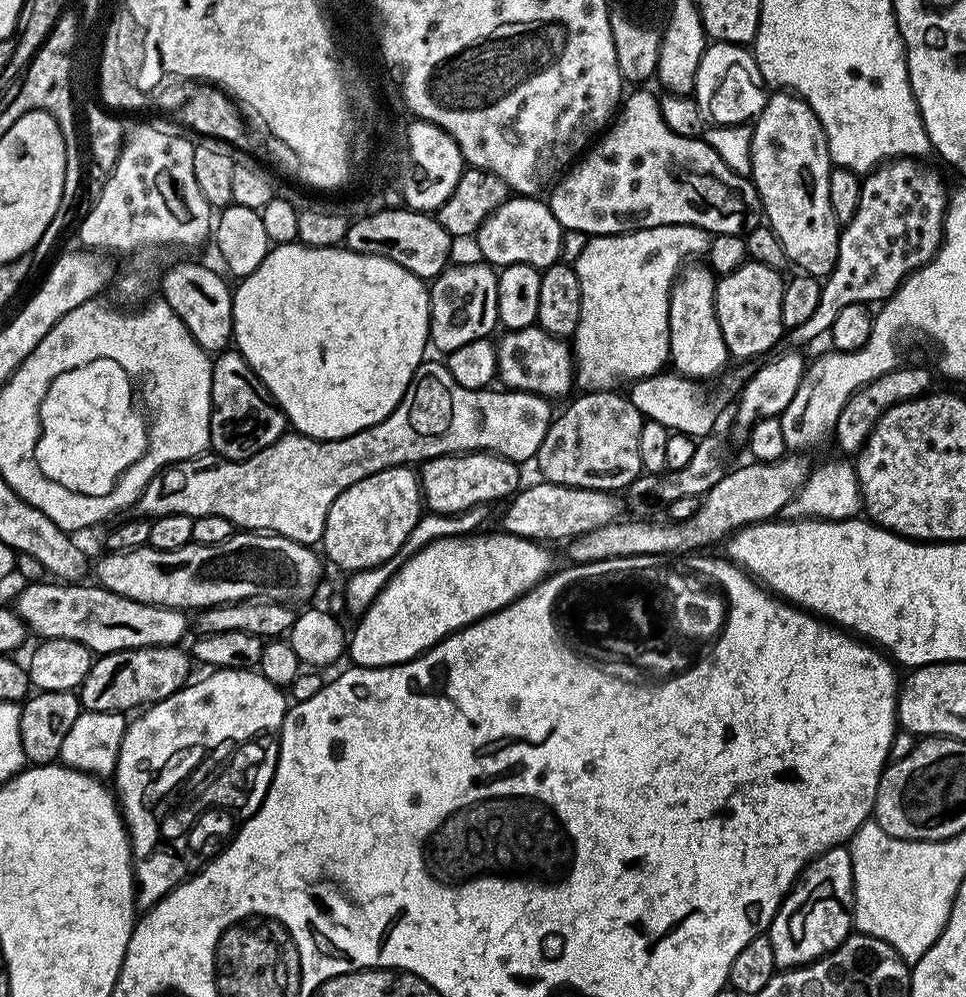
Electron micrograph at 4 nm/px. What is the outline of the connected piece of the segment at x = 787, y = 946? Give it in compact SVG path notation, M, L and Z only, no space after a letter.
M847 847L831 848L817 856L793 884L780 909L766 929L766 935L774 946L774 962L777 969L801 968L803 964L812 964L819 956L839 946L854 928L854 889L852 886L852 854Z

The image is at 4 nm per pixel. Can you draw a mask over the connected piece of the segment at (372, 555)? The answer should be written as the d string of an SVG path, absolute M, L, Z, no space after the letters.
M411 467L384 468L371 473L369 479L358 481L354 488L334 499L325 522L323 555L328 555L348 574L372 568L399 550L421 515L420 478Z

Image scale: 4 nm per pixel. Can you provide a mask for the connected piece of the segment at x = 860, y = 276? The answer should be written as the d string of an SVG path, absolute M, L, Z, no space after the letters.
M920 158L886 160L861 179L858 210L854 210L854 218L850 218L850 222L843 225L836 266L831 274L823 277L818 310L814 310L814 314L810 314L806 322L787 329L786 340L792 343L789 345L793 349L804 350L807 344L814 343L819 336L827 337L834 326L834 318L838 318L838 313L845 306L872 306L887 300L909 274L917 272L935 258L940 243L944 241L944 215L948 209L950 188L944 185L938 169L924 163L928 162Z

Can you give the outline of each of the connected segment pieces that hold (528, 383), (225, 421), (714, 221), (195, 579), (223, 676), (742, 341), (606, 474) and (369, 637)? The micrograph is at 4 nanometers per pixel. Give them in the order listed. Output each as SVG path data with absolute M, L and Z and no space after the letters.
M539 326L523 328L517 332L508 330L503 333L504 337L495 345L497 358L498 380L505 389L516 389L522 392L532 392L534 395L555 398L564 396L574 388L574 353L567 339L552 336L544 332Z
M235 350L219 353L212 366L211 447L217 453L234 454L235 459L244 460L250 454L248 439L273 431L274 418L282 418L280 405L258 378L258 374L254 374L244 355Z
M632 90L629 96L627 93L623 97L614 123L599 137L600 144L599 140L593 143L555 181L552 197L547 197L546 203L554 218L558 218L560 227L582 231L589 238L617 236L667 224L698 226L717 236L744 236L757 228L762 223L762 209L760 195L751 179L730 170L730 166L726 166L726 162L722 162L722 158L708 145L707 139L674 134L662 118L657 93L640 91L644 90Z
M240 530L221 544L198 544L191 542L184 548L163 552L146 547L133 552L108 552L100 561L95 561L94 574L100 587L108 588L114 594L134 598L134 602L146 602L159 608L178 608L181 610L203 610L216 604L227 604L237 600L271 600L289 606L303 605L316 592L320 584L320 560L313 549L299 544L285 536L274 536L267 532Z
M218 668L209 671L207 674L209 676L202 677L197 684L195 682L185 684L177 692L170 694L170 698L159 700L156 704L147 705L137 715L141 716L136 721L133 719L129 723L122 738L122 746L114 773L114 781L116 780L114 791L124 817L124 825L128 828L128 839L132 842L132 870L136 878L136 903L144 910L153 908L157 902L163 900L165 896L170 895L176 889L176 887L168 884L168 878L166 878L166 854L178 854L176 850L168 850L162 844L162 838L158 834L160 828L162 828L162 814L164 814L162 802L156 804L156 806L160 806L160 812L154 818L144 808L142 796L144 796L144 788L148 784L150 774L156 772L156 768L160 768L164 764L164 760L176 748L182 748L186 744L188 746L190 744L212 744L212 754L216 754L227 749L228 743L232 743L232 746L239 746L255 741L257 738L264 738L260 736L266 735L267 732L279 733L280 727L284 724L284 716L290 707L289 697L275 684L268 681L259 670Z
M745 262L745 264L738 270L734 270L730 274L719 277L716 282L716 317L718 318L718 326L722 330L722 338L726 342L728 347L729 357L738 359L740 362L748 362L744 360L752 360L755 356L762 356L761 358L767 357L767 352L775 346L779 340L782 340L782 337L785 335L786 329L784 323L782 322L782 294L784 293L784 285L786 283L785 277L779 272L770 270L770 266L762 266L761 264L754 264L751 262Z
M601 390L577 395L577 400L553 419L540 448L534 455L534 464L540 467L545 481L571 488L589 488L599 492L615 493L616 488L627 489L642 472L642 458L638 458L638 438L642 434L644 417L632 405L627 395L619 396L616 390Z
M471 534L463 536L450 536L441 540L435 540L416 552L404 565L392 576L388 584L377 594L375 600L369 608L365 609L359 617L360 625L356 628L356 633L350 636L350 656L352 652L351 663L362 668L382 668L393 664L404 664L408 660L413 660L416 656L421 656L428 649L433 648L438 641L444 640L452 632L459 628L465 628L467 624L472 624L476 620L481 620L483 616L490 616L493 612L500 611L507 604L513 604L519 596L525 596L532 588L536 587L541 580L545 579L553 571L552 556L547 552L543 543L526 540L520 536L499 534L500 536L482 536L483 534Z

